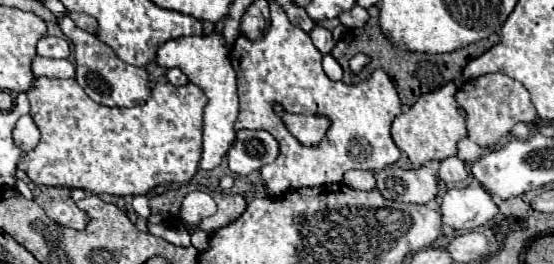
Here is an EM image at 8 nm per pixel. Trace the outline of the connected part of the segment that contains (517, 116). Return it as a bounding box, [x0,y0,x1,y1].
[455,73,537,147]

